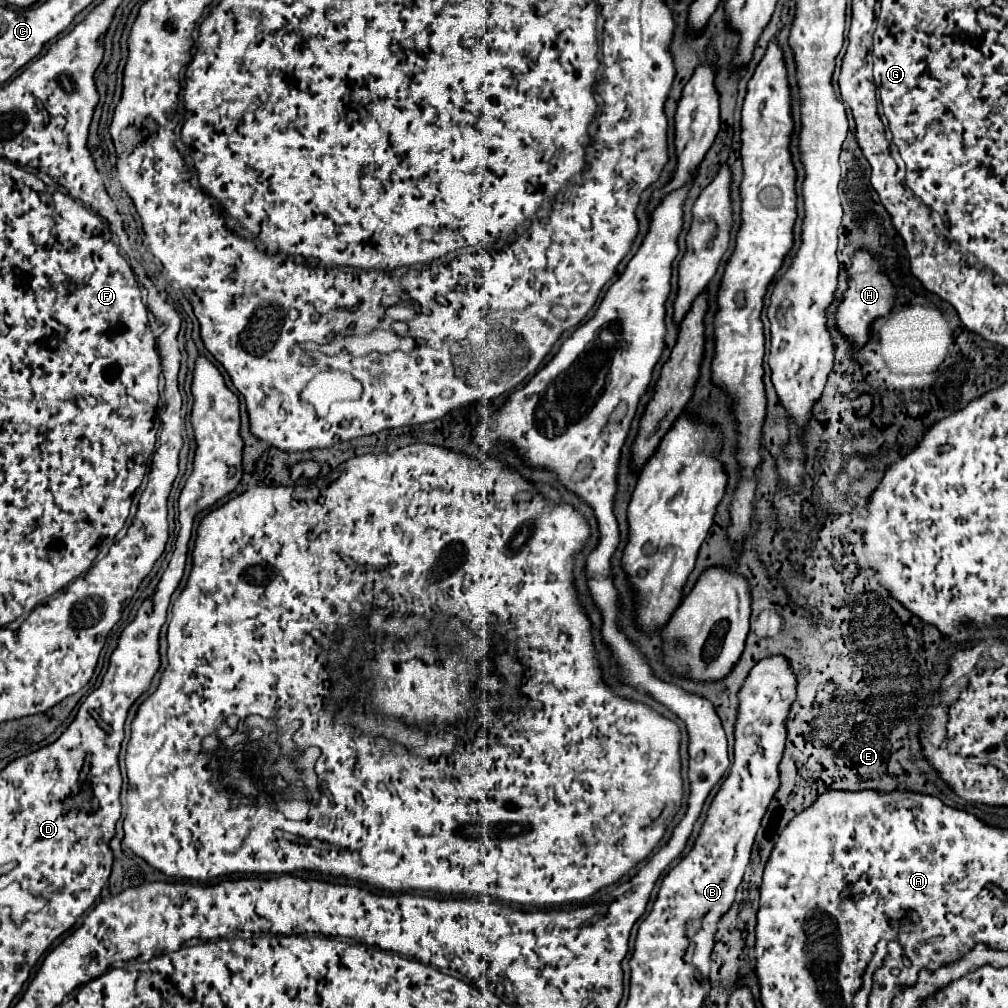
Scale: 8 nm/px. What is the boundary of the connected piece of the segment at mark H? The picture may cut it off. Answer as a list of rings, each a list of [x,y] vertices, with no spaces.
[[[859,250],[853,256],[853,264],[849,268],[849,288],[845,292],[845,298],[837,310],[837,326],[839,330],[855,344],[863,346],[869,340],[869,326],[877,316],[889,314],[893,306],[893,288],[889,278],[883,274],[883,268],[877,260],[873,260],[865,250]]]

